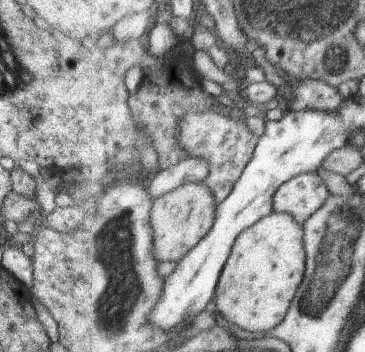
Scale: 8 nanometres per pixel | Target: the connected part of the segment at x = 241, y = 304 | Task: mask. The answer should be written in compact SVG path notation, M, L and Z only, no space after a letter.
M275 211L241 232L216 289L217 315L251 333L270 333L277 328L286 319L305 277L307 253L303 237L305 229L292 213Z

